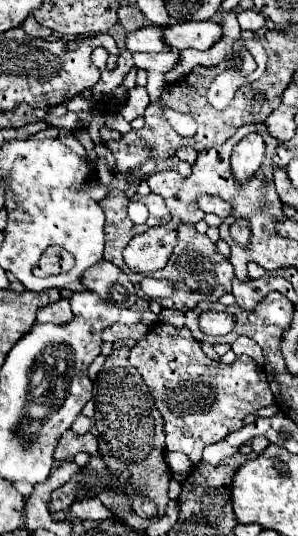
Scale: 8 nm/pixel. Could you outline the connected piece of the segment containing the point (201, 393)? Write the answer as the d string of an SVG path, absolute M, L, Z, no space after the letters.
M158 322L156 326L150 328L146 338L140 340L130 350L128 362L142 374L150 394L154 396L156 408L160 410L160 414L164 418L166 450L184 452L194 464L200 462L202 450L208 444L216 444L216 442L224 440L230 432L240 430L244 424L244 418L248 414L256 412L262 406L274 404L274 394L270 392L270 388L266 384L266 376L250 356L242 354L234 360L234 364L224 364L220 360L212 360L202 352L198 340L194 340L194 336L190 334L190 330L186 326L176 330L170 324Z

